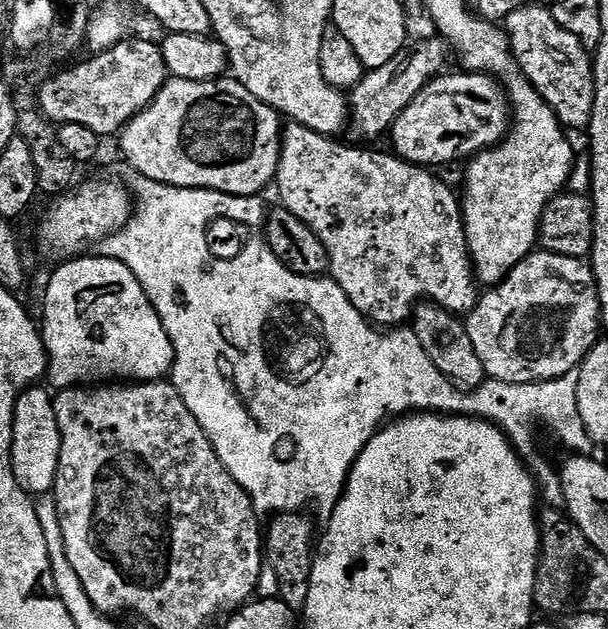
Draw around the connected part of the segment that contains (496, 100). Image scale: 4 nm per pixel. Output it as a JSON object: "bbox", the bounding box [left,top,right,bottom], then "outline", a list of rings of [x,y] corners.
{"bbox":[388,73,512,169],"outline":[[[477,73],[446,74],[428,80],[388,132],[398,158],[427,169],[439,169],[445,163],[461,164],[489,147],[497,147],[512,122],[510,101],[498,80]]]}

